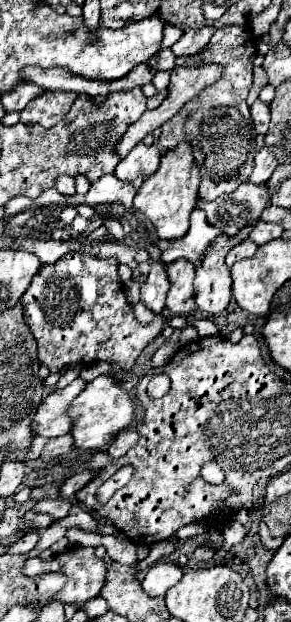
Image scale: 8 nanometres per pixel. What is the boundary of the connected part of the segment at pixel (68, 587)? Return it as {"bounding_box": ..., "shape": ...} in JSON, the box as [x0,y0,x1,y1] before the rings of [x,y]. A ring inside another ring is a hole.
{"bounding_box":[23,546,107,604],"shape":[[[71,546],[61,554],[51,556],[49,560],[41,560],[41,558],[29,558],[23,564],[23,574],[25,576],[37,576],[37,574],[47,574],[47,572],[61,572],[67,576],[67,582],[63,586],[63,590],[57,592],[57,600],[61,600],[63,604],[83,604],[89,598],[99,596],[103,584],[105,584],[105,572],[107,566],[101,558],[95,556],[95,548],[87,548],[87,546]]]}

